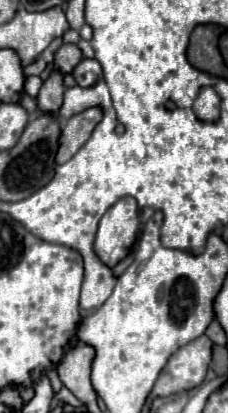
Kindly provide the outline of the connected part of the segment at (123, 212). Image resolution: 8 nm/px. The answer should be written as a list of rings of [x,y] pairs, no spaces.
[[[132,197],[120,199],[102,215],[94,239],[94,251],[104,265],[114,267],[128,255],[136,239],[138,223],[138,203]]]

